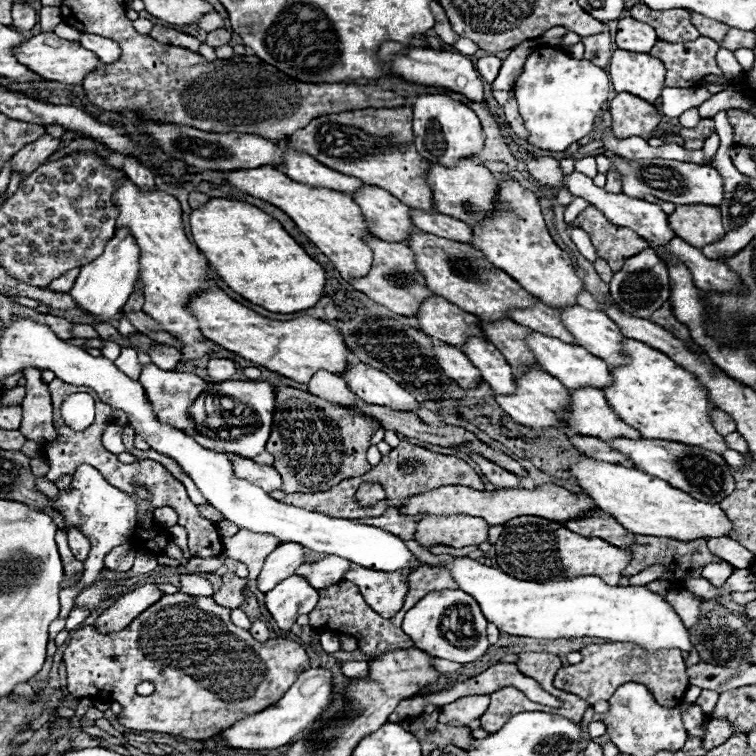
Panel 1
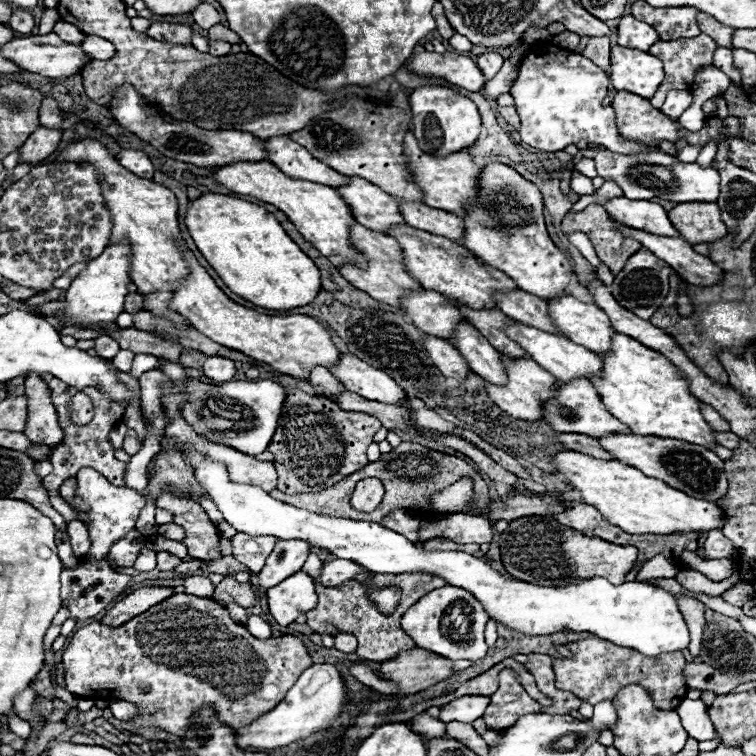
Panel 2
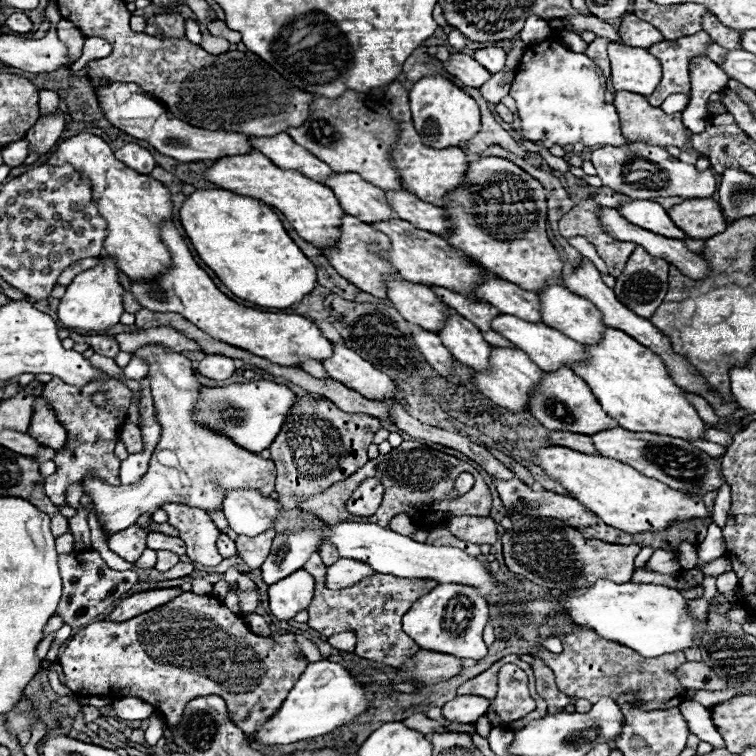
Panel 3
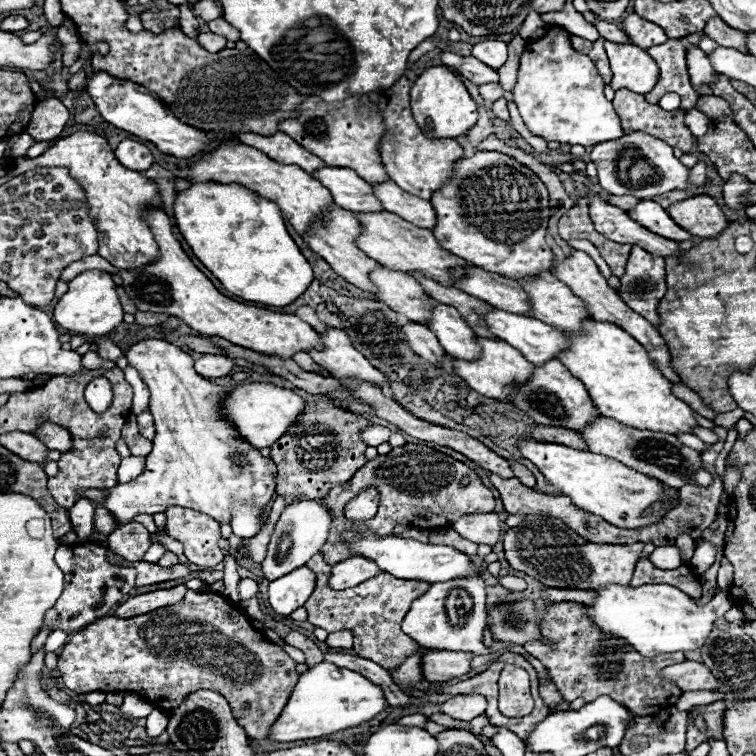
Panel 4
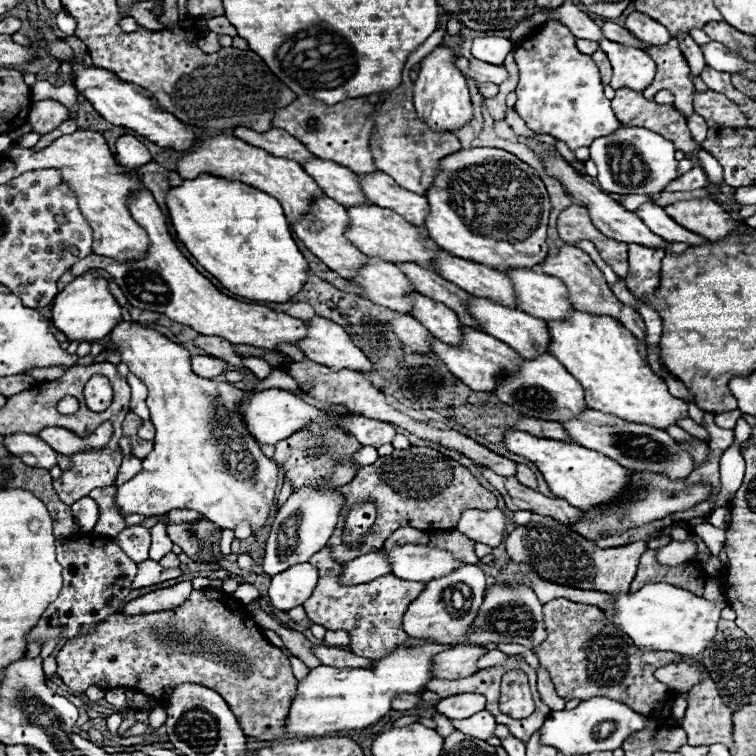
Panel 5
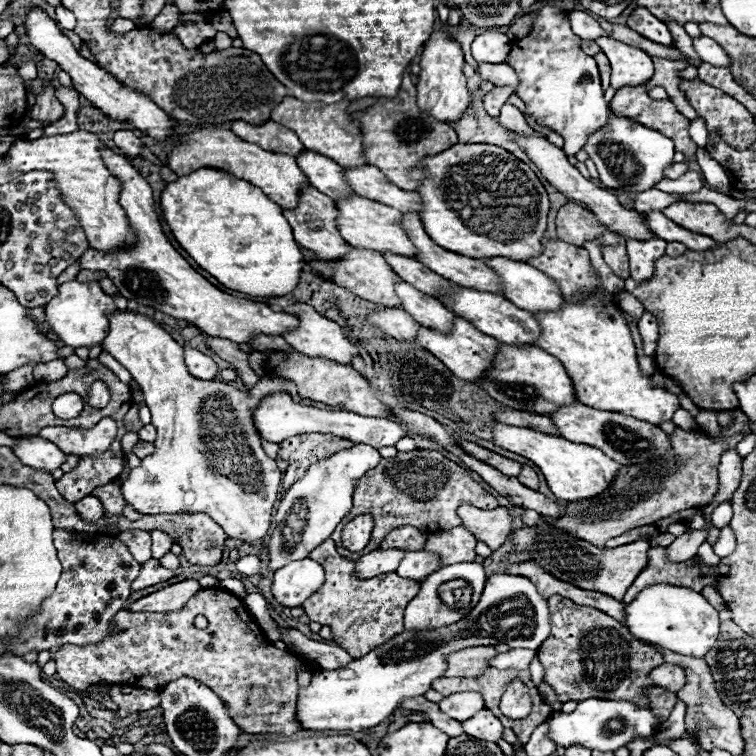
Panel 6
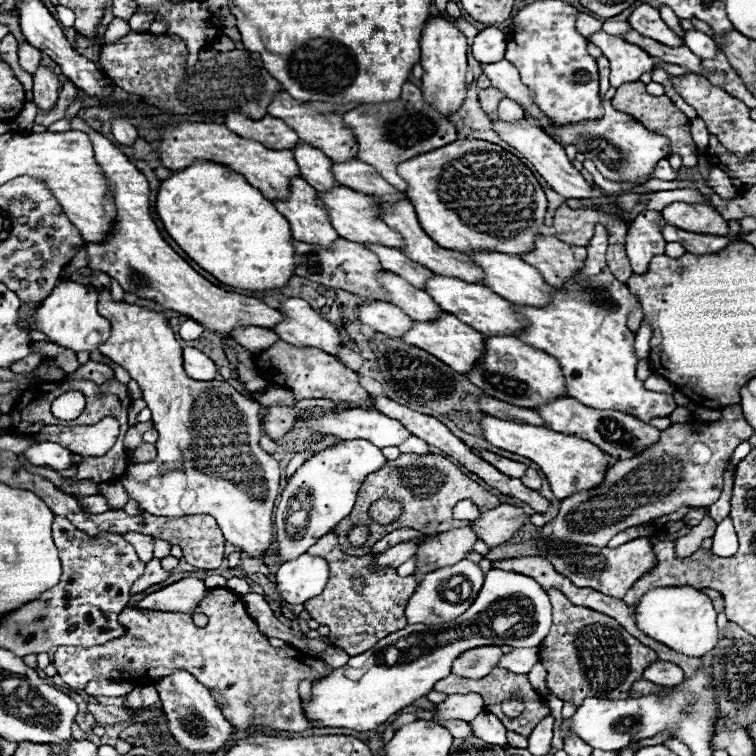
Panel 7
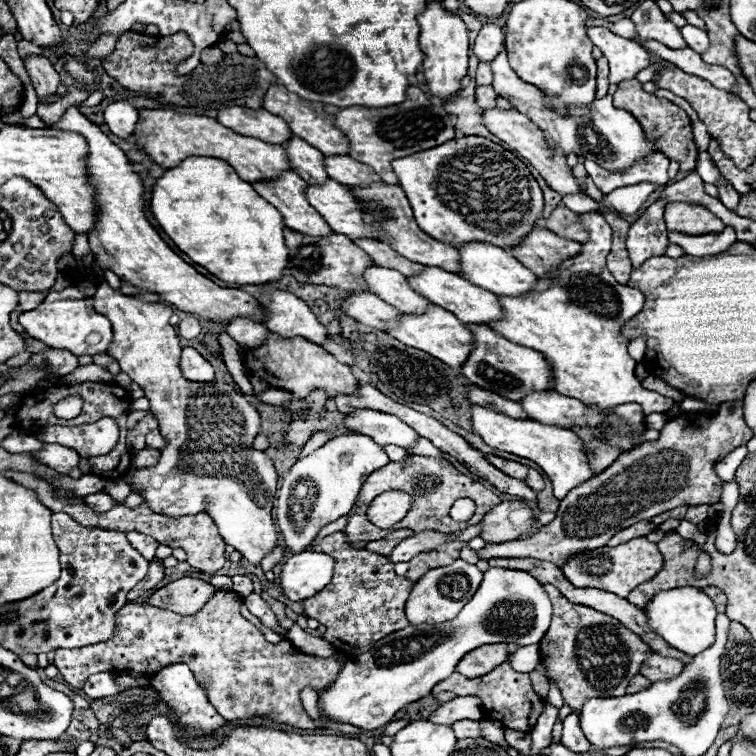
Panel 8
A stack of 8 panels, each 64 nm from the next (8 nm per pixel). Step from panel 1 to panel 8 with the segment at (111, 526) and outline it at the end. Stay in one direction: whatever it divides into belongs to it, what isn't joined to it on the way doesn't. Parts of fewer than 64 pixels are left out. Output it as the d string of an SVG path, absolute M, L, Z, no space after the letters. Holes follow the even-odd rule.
M100 282L94 294L94 310L106 316L114 328L116 338L112 340L108 354L120 362L122 372L144 388L144 394L150 400L150 410L160 420L160 432L168 438L160 462L154 468L132 468L132 482L144 490L146 502L150 502L152 510L158 514L184 516L206 510L218 524L224 542L234 546L252 566L260 566L262 558L270 554L278 542L278 532L270 514L278 476L272 460L264 452L252 450L252 442L260 430L256 408L230 384L212 382L210 386L206 382L188 382L182 376L178 368L182 346L174 326L168 322L174 314L168 304L144 302L138 296L126 296L120 290L110 288L108 282Z

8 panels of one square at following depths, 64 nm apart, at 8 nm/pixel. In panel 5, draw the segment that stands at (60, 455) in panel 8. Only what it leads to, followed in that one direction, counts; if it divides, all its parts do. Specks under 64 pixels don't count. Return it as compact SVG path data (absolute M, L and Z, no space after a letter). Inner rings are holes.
M12 434L12 436L4 438L4 446L14 456L18 456L24 464L28 464L28 466L50 470L52 466L58 464L58 452L54 452L38 436L32 436L32 434Z

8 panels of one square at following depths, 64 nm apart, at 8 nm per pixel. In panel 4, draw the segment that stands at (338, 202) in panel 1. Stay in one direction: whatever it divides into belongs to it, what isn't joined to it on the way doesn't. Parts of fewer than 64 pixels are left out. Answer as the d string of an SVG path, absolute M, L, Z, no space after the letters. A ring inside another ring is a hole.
M232 140L222 142L212 152L200 154L200 158L198 156L192 158L188 172L192 182L206 182L206 180L214 180L220 184L236 182L242 184L244 188L258 192L260 196L274 200L276 204L280 204L286 220L296 228L296 232L302 232L302 228L306 228L310 220L318 220L318 216L322 216L322 208L326 208L326 204L332 204L330 192L322 188L318 180L314 180L308 172L304 172L296 164L280 164L268 158L264 152L248 144L240 144L240 142L234 144Z

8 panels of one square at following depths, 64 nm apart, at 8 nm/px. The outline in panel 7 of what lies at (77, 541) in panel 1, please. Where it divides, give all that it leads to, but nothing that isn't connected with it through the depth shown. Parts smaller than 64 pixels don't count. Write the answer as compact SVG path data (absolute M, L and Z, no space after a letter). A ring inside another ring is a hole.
M94 494L94 496L80 498L80 504L86 508L86 512L94 512L94 514L110 510L110 508L108 508L108 502L106 502L106 498L104 498L102 494Z

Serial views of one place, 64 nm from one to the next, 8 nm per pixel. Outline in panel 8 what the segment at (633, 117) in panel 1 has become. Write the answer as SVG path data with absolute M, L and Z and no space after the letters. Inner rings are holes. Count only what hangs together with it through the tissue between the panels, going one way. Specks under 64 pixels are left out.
M626 80L626 82L618 84L618 90L614 94L614 106L628 110L630 114L636 116L646 138L654 144L654 148L664 152L670 160L678 162L678 168L680 168L678 172L686 174L686 172L694 170L696 158L698 158L698 148L694 146L694 140L692 140L692 124L680 106L672 104L670 100L656 98L654 94L644 92L642 84L638 80Z

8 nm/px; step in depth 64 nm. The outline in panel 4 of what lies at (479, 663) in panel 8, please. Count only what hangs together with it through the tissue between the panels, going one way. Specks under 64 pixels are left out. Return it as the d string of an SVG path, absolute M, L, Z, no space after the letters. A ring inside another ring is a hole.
M434 650L428 652L422 660L422 670L428 682L448 682L470 672L470 652L452 652L452 650Z

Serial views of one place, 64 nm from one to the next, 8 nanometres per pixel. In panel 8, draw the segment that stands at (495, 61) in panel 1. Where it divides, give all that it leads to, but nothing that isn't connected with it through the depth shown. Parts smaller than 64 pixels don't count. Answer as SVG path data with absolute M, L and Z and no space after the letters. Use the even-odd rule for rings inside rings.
M484 24L474 42L474 54L480 60L494 60L502 50L502 28L496 24Z

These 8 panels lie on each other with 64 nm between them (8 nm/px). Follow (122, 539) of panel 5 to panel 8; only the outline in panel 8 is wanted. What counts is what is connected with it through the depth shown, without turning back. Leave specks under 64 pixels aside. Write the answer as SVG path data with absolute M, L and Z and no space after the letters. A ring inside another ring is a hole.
M128 532L128 542L132 544L132 548L136 548L142 556L146 556L146 560L152 560L154 558L154 552L156 548L160 546L154 538L142 534L142 532Z

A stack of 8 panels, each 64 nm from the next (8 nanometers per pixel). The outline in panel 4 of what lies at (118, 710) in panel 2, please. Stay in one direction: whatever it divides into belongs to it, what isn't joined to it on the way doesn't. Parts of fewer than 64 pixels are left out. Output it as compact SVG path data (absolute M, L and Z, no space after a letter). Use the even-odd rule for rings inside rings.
M127 693L120 708L122 708L122 714L126 718L146 718L154 710L154 704L142 700L136 694Z

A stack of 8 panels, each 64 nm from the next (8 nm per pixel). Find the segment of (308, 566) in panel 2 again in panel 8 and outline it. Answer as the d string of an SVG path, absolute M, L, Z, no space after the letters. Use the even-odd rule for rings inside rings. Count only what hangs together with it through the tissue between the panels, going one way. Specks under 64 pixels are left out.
M334 532L316 542L310 550L326 552L336 560L332 582L318 594L304 600L304 614L326 626L324 640L348 658L368 652L380 638L410 626L404 616L404 604L412 590L412 582L396 576L394 566L386 556L354 548L344 532Z

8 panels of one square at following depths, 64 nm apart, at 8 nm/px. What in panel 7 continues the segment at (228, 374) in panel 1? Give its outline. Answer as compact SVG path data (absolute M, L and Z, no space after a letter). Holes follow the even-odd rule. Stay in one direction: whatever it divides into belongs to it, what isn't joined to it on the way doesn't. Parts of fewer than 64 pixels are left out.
M190 346L184 348L184 370L190 378L202 380L202 382L214 380L214 376L216 376L214 362L206 354L202 354L200 350L190 348Z

